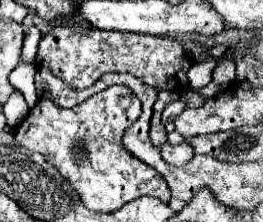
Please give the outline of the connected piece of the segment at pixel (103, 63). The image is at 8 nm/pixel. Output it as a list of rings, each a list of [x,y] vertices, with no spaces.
[[[63,24],[51,26],[51,32],[43,34],[39,42],[35,64],[47,66],[57,78],[67,82],[67,86],[81,90],[89,88],[93,82],[97,82],[97,78],[111,72],[133,74],[135,78],[143,80],[157,92],[161,90],[185,92],[189,88],[187,70],[191,68],[191,62],[183,54],[183,48],[179,46],[177,40],[149,34],[139,34],[139,42],[125,42],[125,40],[127,38],[123,32],[107,32],[93,26],[83,30],[73,30],[73,26]]]

